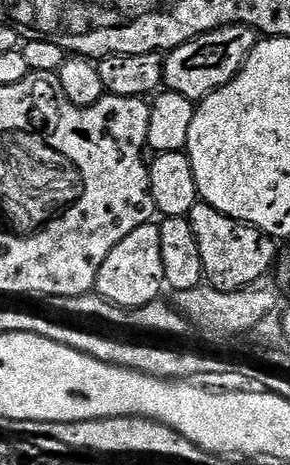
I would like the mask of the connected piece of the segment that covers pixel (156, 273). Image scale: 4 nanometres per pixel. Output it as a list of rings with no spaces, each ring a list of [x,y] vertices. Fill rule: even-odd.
[[[155,221],[134,228],[134,232],[114,247],[106,260],[102,260],[102,268],[98,268],[94,287],[95,293],[123,309],[142,308],[159,299],[162,294],[160,290],[164,289],[160,227]]]

